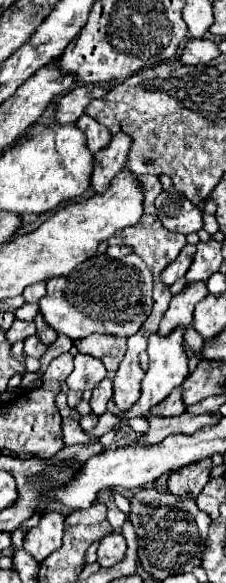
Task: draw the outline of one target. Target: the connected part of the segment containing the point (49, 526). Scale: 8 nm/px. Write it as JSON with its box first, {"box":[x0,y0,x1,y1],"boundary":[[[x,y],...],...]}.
{"box":[24,509,64,563],"boundary":[[[48,509],[40,517],[40,523],[32,527],[24,537],[24,549],[40,563],[62,543],[64,515],[60,511]]]}

